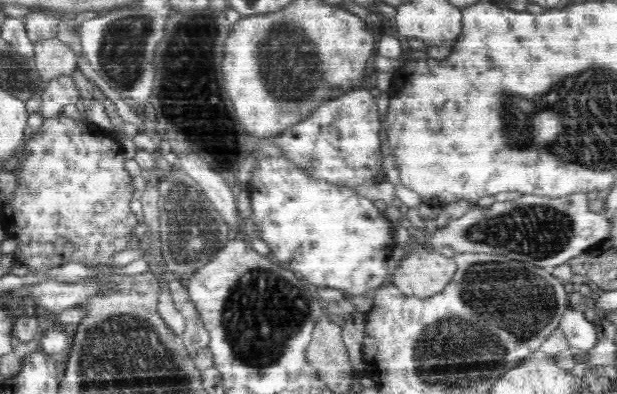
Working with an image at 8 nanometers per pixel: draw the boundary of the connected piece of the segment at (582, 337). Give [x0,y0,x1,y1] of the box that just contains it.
[560,309,597,358]

